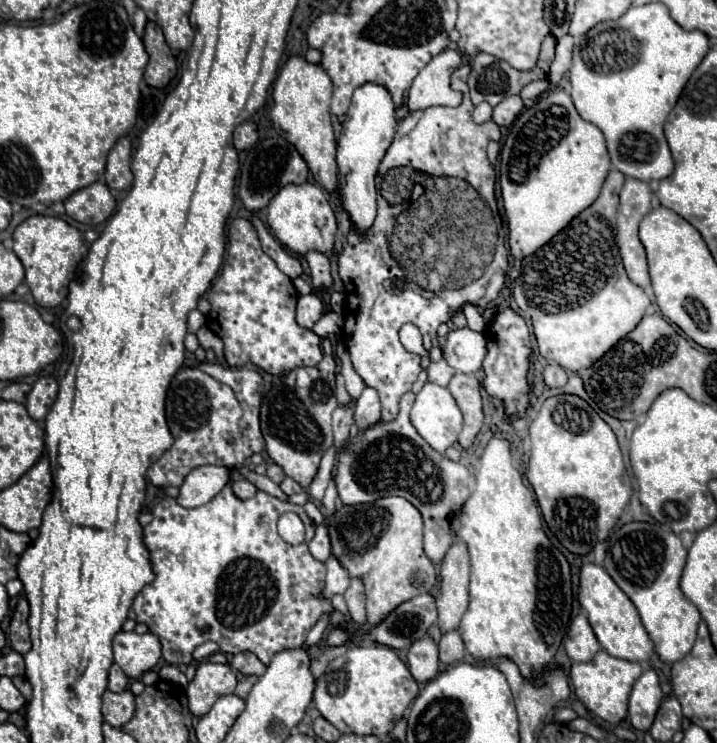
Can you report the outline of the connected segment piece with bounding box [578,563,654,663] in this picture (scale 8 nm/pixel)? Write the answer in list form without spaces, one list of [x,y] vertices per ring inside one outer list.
[[[592,563],[582,567],[578,599],[580,599],[580,605],[588,611],[588,621],[604,651],[608,651],[612,657],[636,661],[636,663],[650,659],[650,655],[654,651],[654,643],[650,641],[650,637],[640,621],[638,611],[636,611],[634,603],[624,595],[624,591],[612,581],[612,577],[606,573],[604,567],[592,565]]]

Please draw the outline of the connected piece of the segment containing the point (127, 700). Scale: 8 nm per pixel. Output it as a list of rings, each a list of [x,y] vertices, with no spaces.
[[[106,691],[102,695],[102,715],[112,727],[120,727],[134,715],[134,695],[132,691],[124,693],[112,693]]]

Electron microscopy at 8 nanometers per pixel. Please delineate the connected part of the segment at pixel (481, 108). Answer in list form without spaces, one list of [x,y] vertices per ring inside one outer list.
[[[488,103],[476,105],[476,107],[474,107],[474,121],[476,121],[476,123],[484,123],[484,121],[488,121],[488,119],[492,119],[492,107],[490,107]]]

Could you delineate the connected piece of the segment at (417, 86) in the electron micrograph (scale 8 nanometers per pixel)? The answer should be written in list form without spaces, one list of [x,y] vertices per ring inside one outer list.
[[[446,49],[438,53],[414,79],[406,107],[408,111],[428,109],[434,105],[448,105],[452,107],[452,89],[450,89],[450,75],[460,67],[462,55],[454,49]]]

